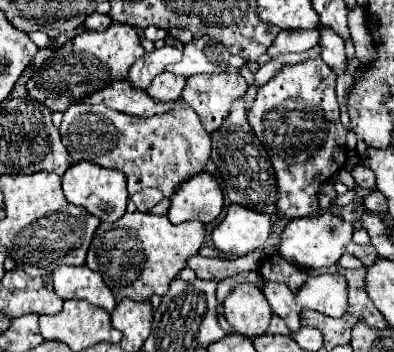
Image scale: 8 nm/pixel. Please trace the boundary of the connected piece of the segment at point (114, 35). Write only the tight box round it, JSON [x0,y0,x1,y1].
[28,22,146,112]

